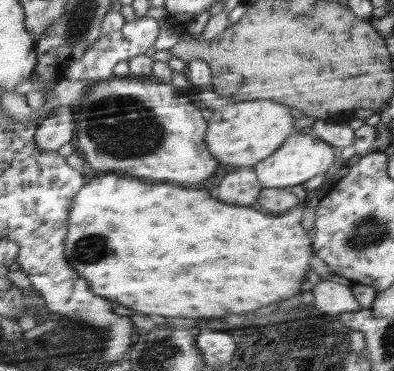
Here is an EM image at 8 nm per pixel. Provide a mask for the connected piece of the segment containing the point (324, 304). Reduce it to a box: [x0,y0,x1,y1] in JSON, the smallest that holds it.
[314,281,363,316]

